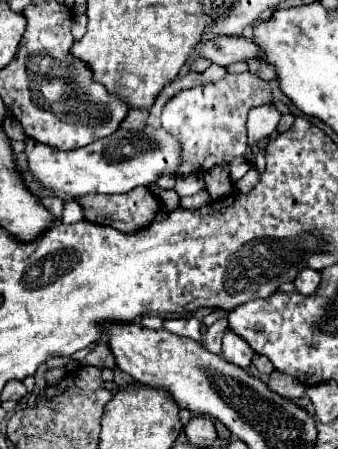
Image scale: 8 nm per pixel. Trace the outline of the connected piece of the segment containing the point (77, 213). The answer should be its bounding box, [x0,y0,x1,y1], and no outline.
[63,200,85,224]

